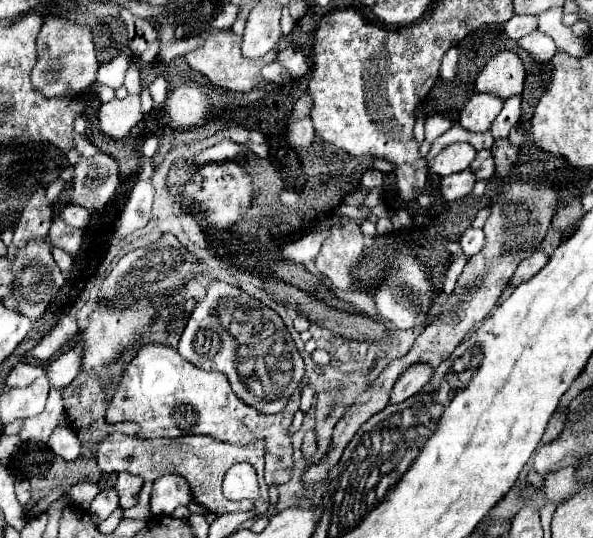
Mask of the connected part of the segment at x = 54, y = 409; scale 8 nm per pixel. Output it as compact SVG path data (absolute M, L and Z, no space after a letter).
M51 390L47 406L41 416L27 418L21 426L19 438L23 442L33 442L33 444L47 444L53 428L57 426L57 420L63 412L63 392L61 390Z

